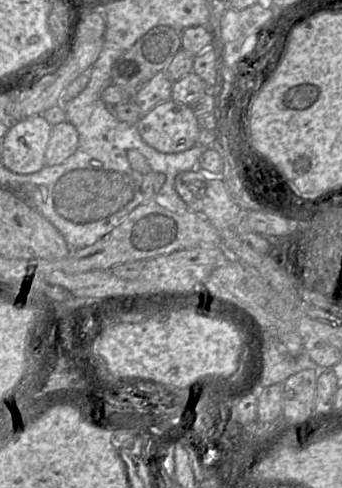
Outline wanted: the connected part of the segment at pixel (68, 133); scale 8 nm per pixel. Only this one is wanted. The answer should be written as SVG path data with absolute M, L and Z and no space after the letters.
M66 121L53 126L45 151L45 165L64 163L76 151L78 141L78 132L71 123Z

